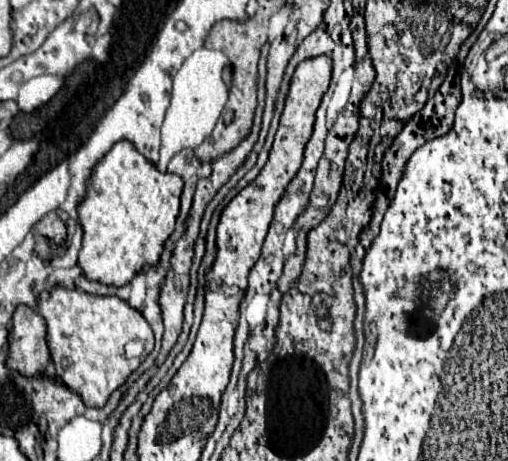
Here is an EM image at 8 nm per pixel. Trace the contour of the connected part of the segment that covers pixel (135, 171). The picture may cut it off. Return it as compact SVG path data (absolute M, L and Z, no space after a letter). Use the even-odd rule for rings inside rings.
M123 139L111 147L109 153L93 167L91 177L87 181L87 193L83 201L77 205L79 223L83 227L83 241L77 265L83 275L91 281L99 281L105 285L123 287L127 285L137 271L145 265L155 265L161 257L163 241L175 229L175 217L179 213L179 197L181 197L183 181L179 175L161 173L153 163L149 163L131 141Z

